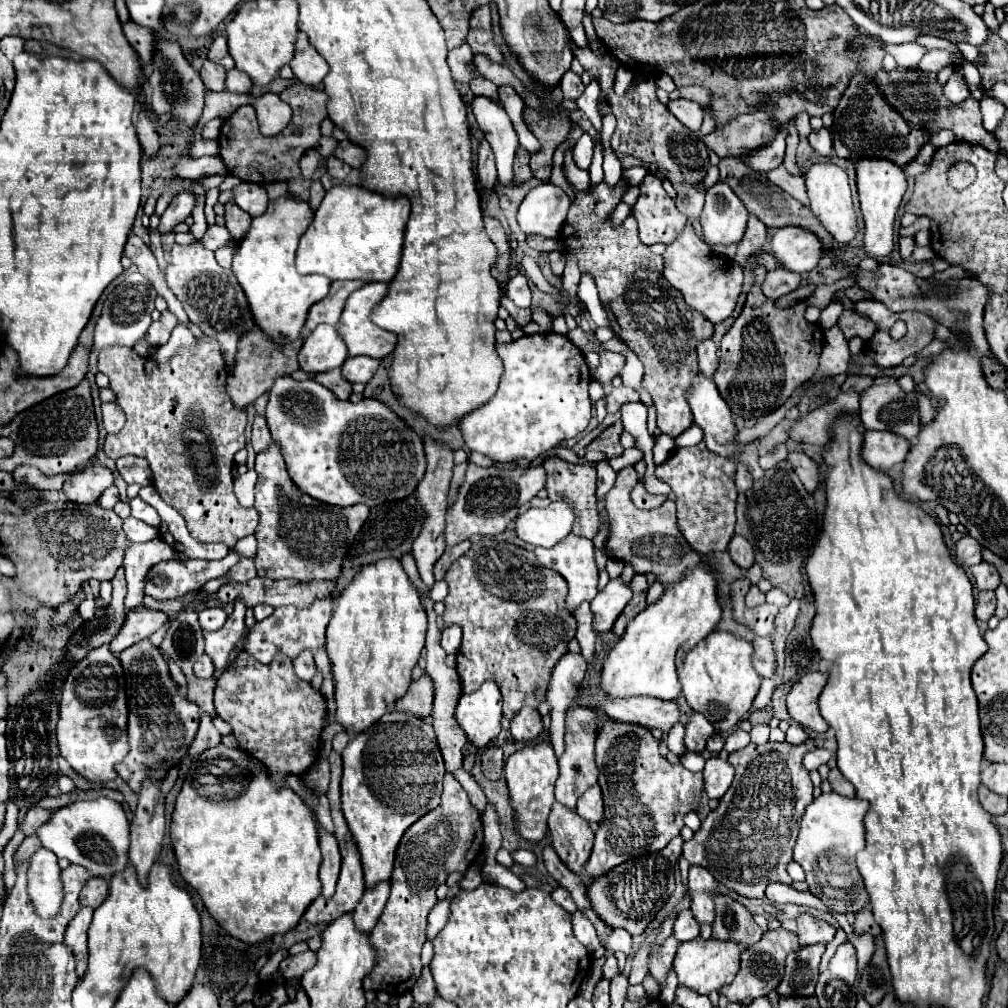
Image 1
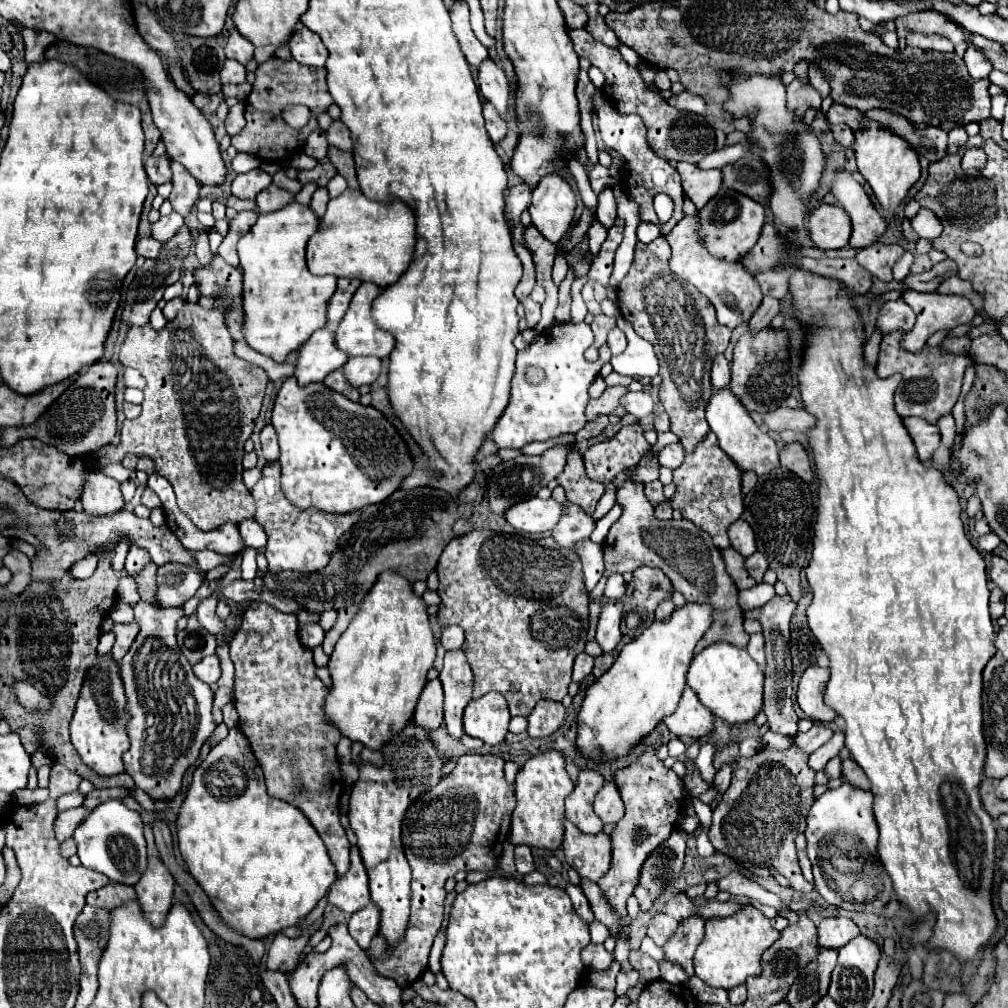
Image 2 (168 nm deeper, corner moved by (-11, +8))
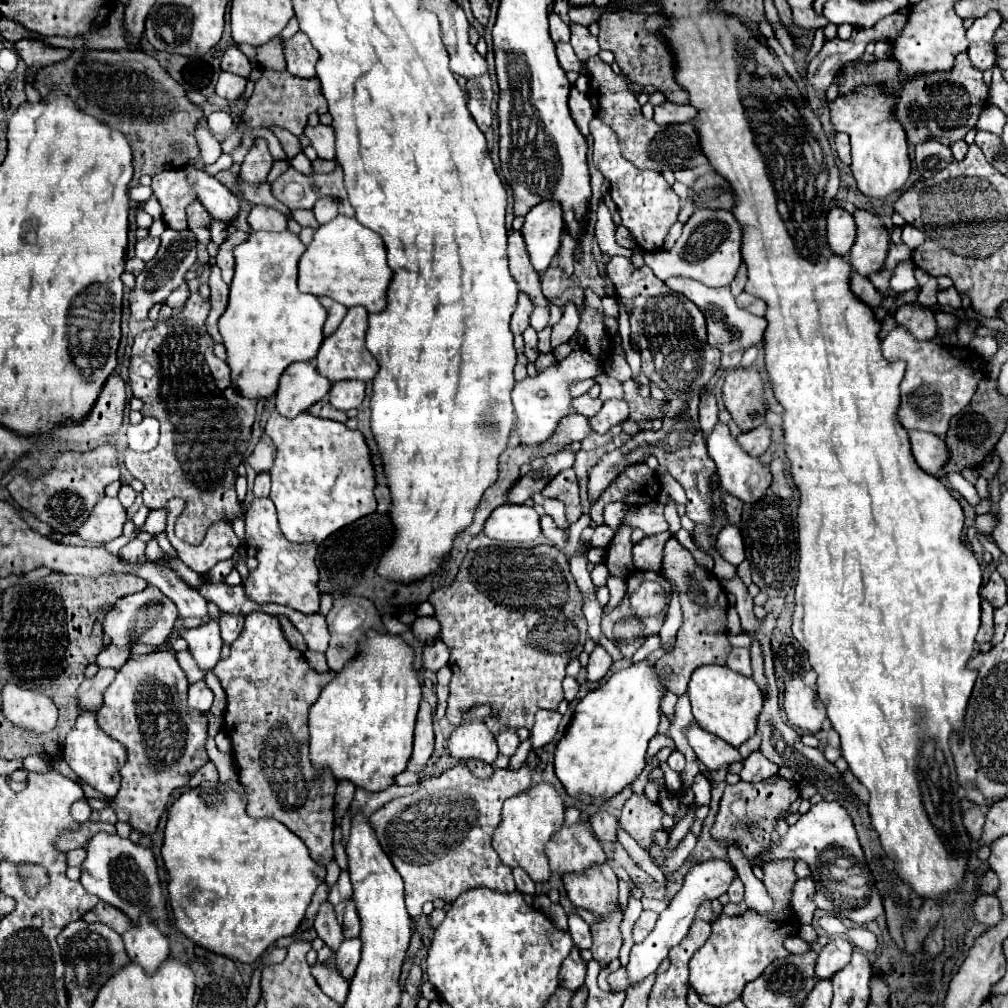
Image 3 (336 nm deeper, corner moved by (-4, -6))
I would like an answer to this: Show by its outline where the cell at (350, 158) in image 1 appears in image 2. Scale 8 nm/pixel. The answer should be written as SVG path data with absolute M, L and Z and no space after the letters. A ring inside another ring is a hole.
M334 120L330 128L326 130L326 138L330 146L336 146L340 150L352 150L352 140L350 140L350 130L342 124L342 120Z

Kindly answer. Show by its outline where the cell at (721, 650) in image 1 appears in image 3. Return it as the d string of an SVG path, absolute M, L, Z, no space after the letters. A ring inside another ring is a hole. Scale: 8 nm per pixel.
M709 664L703 668L697 668L689 680L687 696L691 700L695 722L705 728L707 732L719 736L731 746L743 744L749 736L757 730L757 716L763 708L763 694L759 686L753 682L753 678L745 678L743 674L733 672L727 666Z

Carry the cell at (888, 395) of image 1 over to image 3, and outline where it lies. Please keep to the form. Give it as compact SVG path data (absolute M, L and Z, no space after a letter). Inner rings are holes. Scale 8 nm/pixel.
M897 326L893 328L883 340L881 340L881 352L883 352L883 358L889 360L889 362L905 362L907 368L905 368L905 376L901 380L901 406L897 410L897 416L899 416L899 422L903 428L907 430L923 430L923 432L931 432L931 434L937 434L937 436L945 436L947 428L949 428L949 420L959 414L971 400L971 396L975 394L977 390L977 384L979 380L985 376L985 370L983 370L983 360L969 348L957 348L957 346L937 346L933 342L915 342L911 338L911 334Z

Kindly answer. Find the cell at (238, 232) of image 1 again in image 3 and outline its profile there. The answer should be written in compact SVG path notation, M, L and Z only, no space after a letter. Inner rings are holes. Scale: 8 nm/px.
M257 138L255 146L249 150L249 156L245 156L241 164L241 182L245 184L265 182L271 166L273 166L273 158L267 150L267 142L263 138Z

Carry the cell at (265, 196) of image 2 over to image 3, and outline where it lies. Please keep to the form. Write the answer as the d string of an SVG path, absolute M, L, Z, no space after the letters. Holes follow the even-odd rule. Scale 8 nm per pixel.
M253 206L247 220L253 230L281 232L287 228L287 216L277 208L269 208L269 206Z

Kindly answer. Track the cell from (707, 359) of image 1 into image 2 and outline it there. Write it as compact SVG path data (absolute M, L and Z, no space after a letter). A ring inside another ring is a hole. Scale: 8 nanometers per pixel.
M720 354L720 356L714 358L710 374L712 374L712 388L714 390L728 388L728 384L730 384L730 364L724 358L724 354Z

